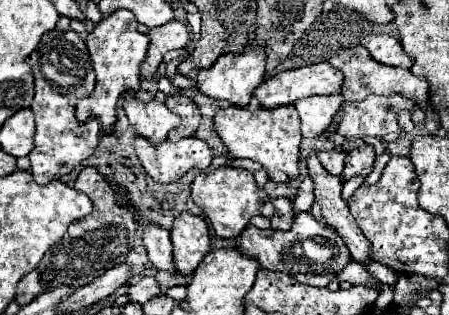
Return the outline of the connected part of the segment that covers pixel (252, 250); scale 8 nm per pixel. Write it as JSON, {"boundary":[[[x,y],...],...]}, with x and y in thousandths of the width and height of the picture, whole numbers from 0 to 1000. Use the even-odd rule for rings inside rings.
{"boundary":[[[695,676],[659,683],[646,733],[579,733],[552,714],[535,746],[535,790],[548,810],[570,816],[588,854],[646,867],[650,879],[664,879],[664,898],[699,911],[731,911],[766,841],[784,829],[784,810],[771,771],[762,771],[753,733],[739,727],[739,714],[717,714]]]}

